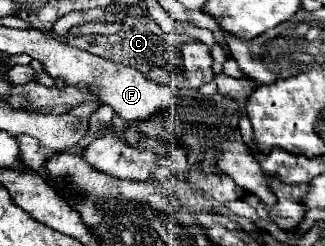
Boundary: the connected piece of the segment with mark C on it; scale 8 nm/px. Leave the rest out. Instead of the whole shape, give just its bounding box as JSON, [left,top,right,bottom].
[66,16,214,88]

